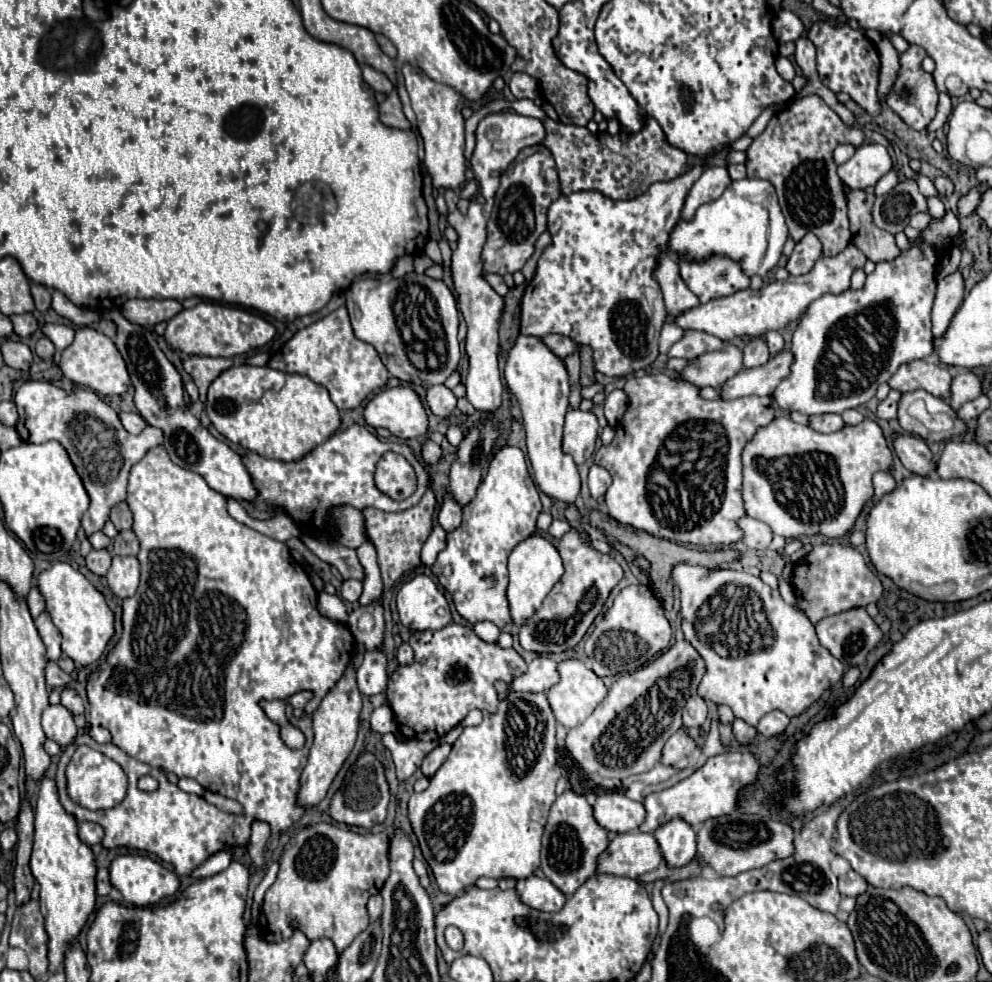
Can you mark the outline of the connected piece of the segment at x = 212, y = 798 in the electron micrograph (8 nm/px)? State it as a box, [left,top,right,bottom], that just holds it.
[204,792,242,814]

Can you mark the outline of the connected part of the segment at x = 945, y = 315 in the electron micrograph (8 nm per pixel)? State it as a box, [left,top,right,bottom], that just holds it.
[932,270,964,336]

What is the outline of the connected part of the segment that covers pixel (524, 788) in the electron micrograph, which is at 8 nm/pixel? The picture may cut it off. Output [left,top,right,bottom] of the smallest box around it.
[408,692,562,896]

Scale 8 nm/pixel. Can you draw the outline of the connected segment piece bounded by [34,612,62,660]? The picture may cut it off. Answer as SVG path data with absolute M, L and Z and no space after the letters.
M42 612L36 620L34 620L42 640L44 640L44 646L46 646L46 658L48 660L58 660L62 656L62 650L60 650L60 642L62 642L62 634L58 632L58 628L54 626L52 618L48 616L48 612Z

